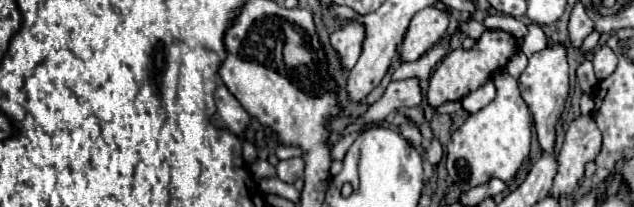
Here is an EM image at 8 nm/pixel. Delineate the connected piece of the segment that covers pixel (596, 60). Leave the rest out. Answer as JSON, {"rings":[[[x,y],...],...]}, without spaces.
{"rings":[[[601,45],[595,53],[593,53],[593,67],[595,67],[595,77],[601,81],[605,77],[609,77],[613,73],[613,69],[617,67],[617,57],[615,53],[607,47]]]}

